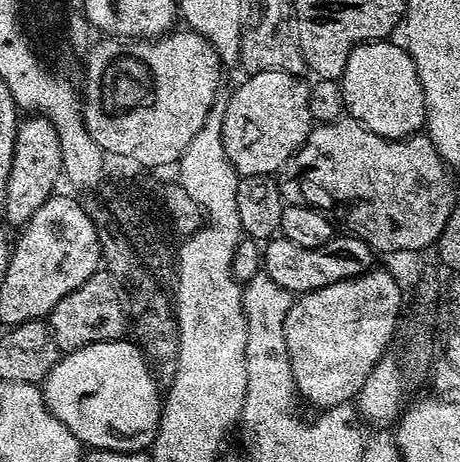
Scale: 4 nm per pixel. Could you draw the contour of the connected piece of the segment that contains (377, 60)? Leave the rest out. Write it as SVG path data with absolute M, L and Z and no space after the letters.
M373 40L351 50L339 83L345 99L345 112L352 119L383 138L404 140L425 128L425 99L415 62L400 43L393 43Z

